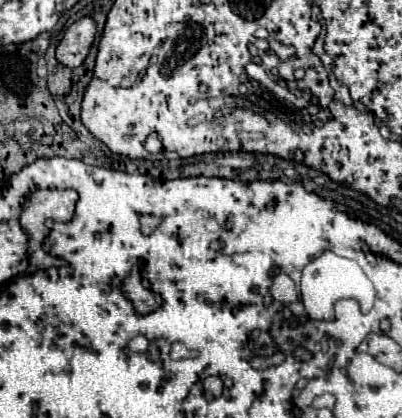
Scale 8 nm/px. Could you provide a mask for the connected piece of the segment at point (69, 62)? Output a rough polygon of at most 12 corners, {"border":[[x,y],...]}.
{"border":[[91,16],[73,22],[57,46],[57,60],[81,66],[93,46]]}

